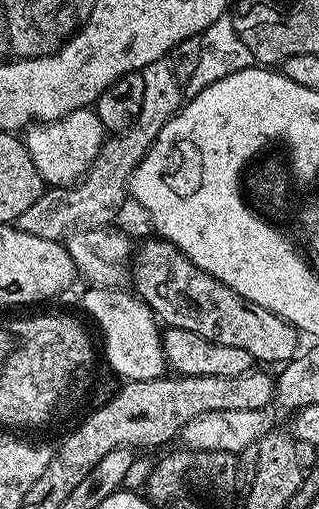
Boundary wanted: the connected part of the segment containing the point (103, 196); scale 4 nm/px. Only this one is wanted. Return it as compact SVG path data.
M166 59L152 61L152 65L142 68L144 77L144 101L140 113L121 133L111 134L102 142L100 153L90 170L69 187L50 187L43 190L39 199L32 201L24 213L16 220L19 231L30 233L32 237L65 240L79 232L90 231L94 227L108 227L115 221L122 202L128 199L128 184L131 173L138 168L148 149L156 141L160 129L184 106L184 87L178 82L172 65Z

